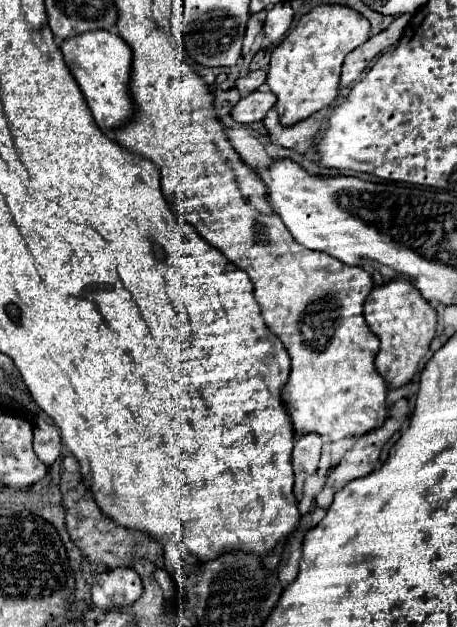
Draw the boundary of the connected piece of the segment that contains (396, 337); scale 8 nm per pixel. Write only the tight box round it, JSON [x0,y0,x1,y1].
[365,278,437,390]

